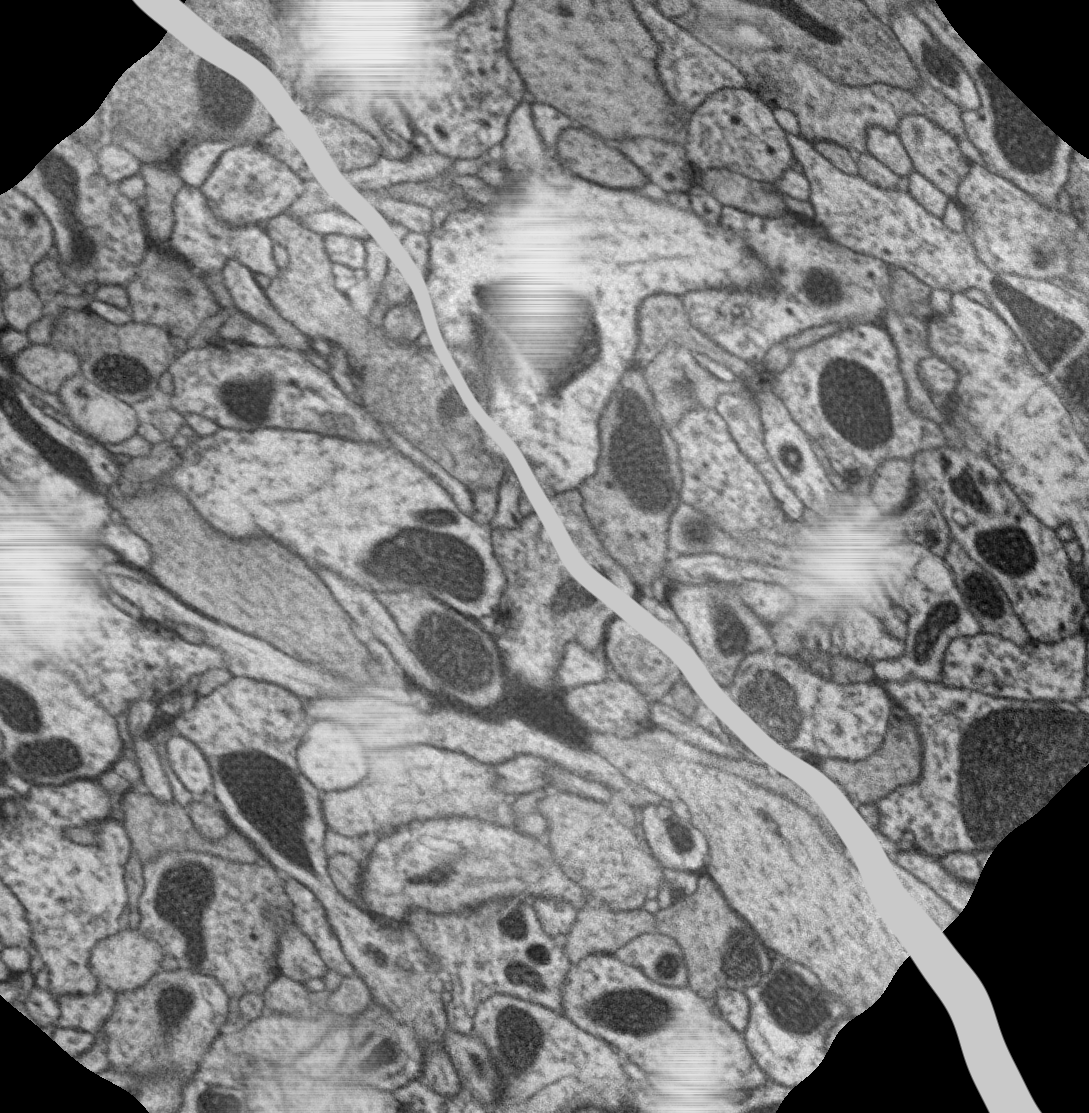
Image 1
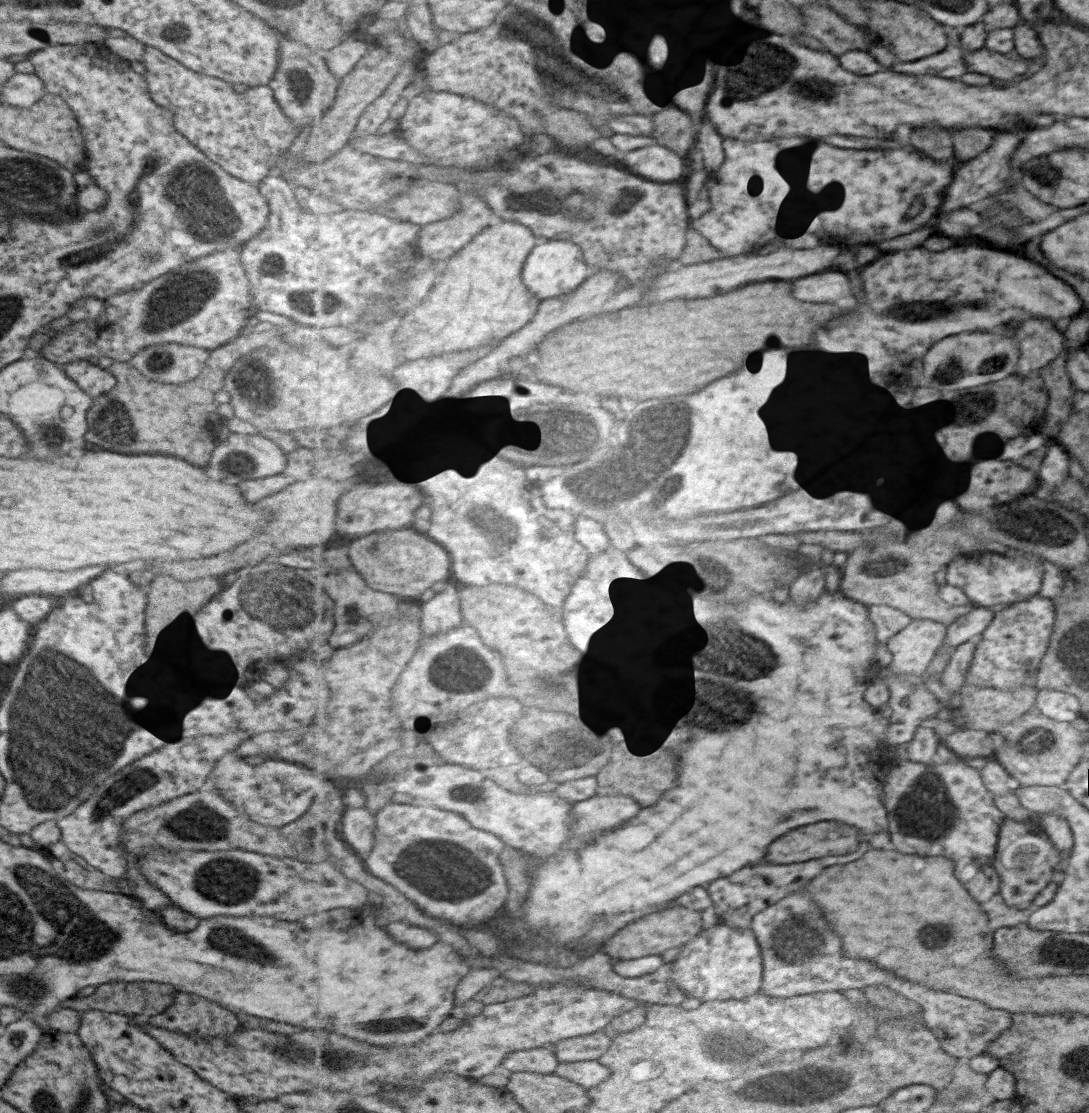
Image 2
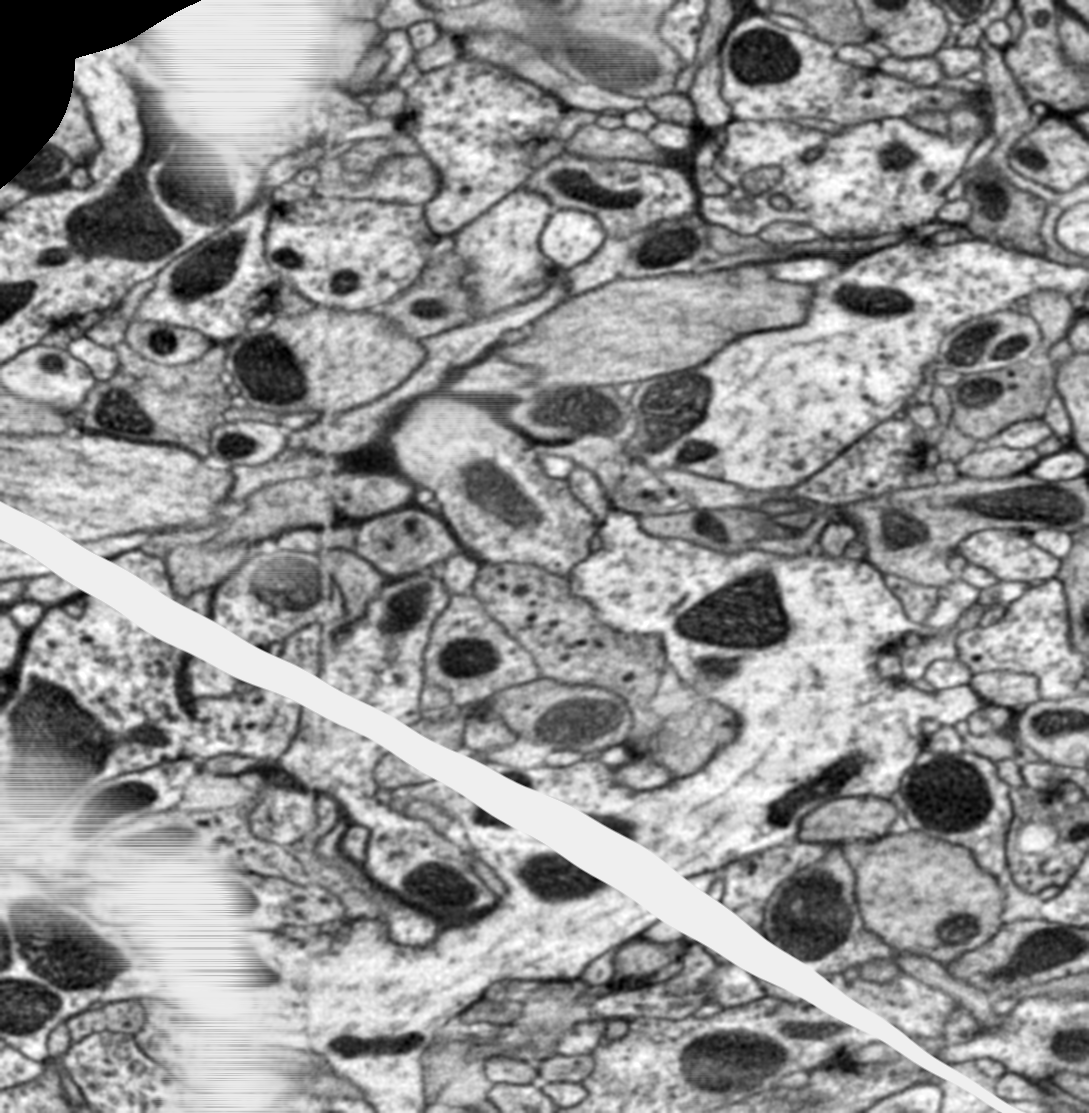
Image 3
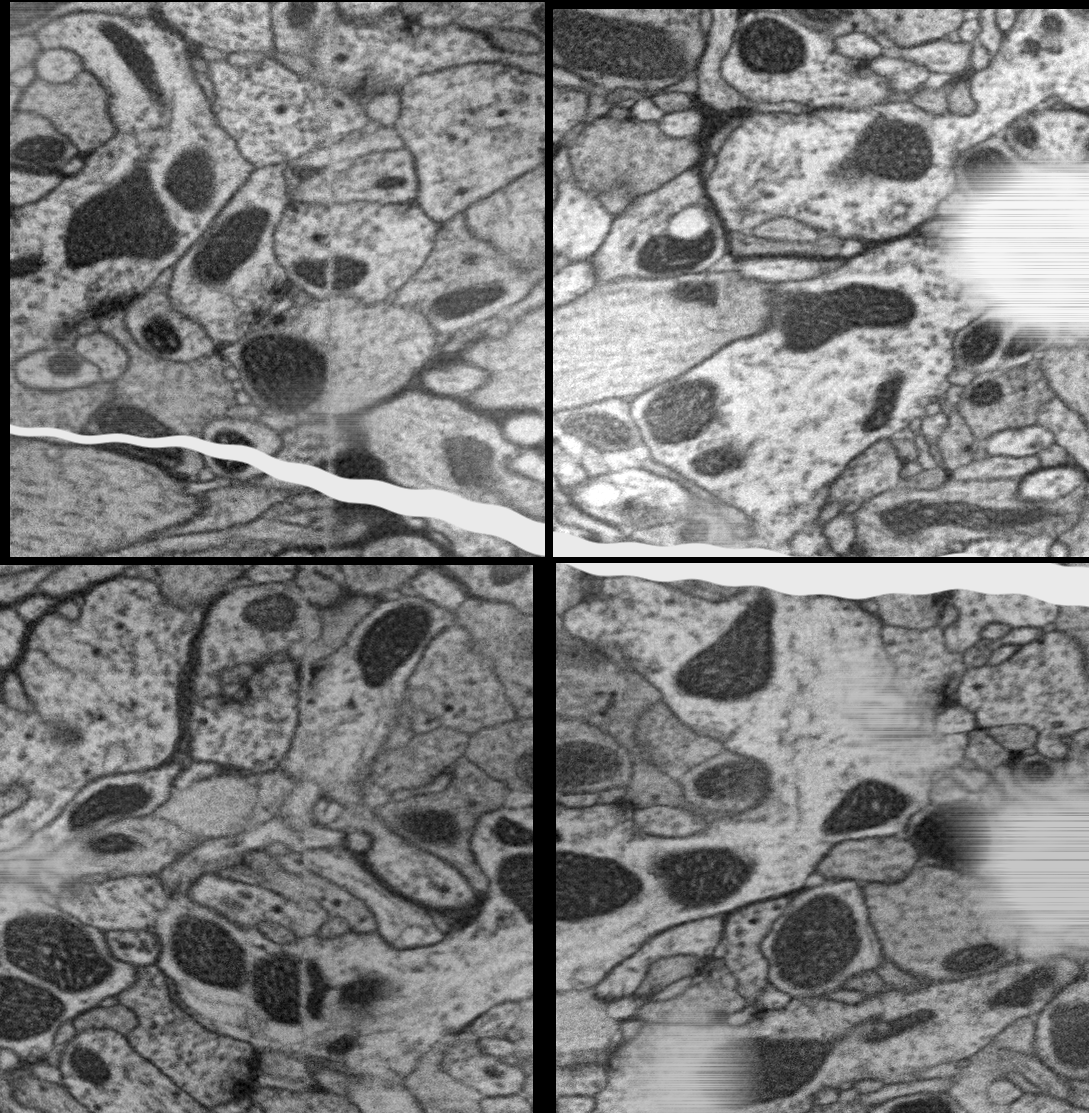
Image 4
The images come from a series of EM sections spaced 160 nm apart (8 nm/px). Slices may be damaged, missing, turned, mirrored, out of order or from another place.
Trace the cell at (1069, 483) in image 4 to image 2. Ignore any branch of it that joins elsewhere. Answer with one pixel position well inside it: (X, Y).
(1054, 468)

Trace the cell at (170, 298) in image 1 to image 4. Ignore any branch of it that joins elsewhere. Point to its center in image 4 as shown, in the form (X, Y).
(992, 468)

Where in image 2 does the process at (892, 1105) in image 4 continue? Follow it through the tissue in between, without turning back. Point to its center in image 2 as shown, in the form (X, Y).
(915, 1099)

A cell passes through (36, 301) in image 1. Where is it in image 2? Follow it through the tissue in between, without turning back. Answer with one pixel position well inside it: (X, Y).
(1080, 367)

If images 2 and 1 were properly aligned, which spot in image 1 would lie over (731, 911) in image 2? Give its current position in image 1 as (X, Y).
(688, 157)

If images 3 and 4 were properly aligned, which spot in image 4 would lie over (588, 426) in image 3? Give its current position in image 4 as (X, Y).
(585, 442)

